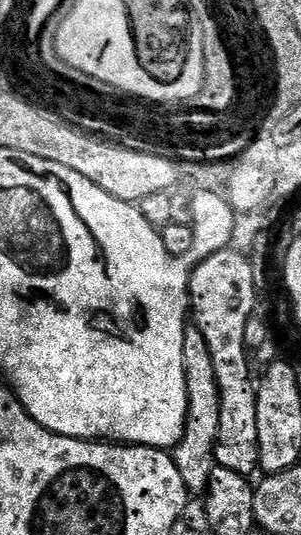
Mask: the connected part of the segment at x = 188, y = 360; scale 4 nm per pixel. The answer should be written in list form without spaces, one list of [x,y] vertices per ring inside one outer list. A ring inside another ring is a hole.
[[[188,325],[185,329],[185,345],[181,345],[181,361],[185,365],[185,393],[187,394],[187,416],[183,426],[181,441],[173,449],[173,458],[181,473],[181,481],[185,481],[188,492],[199,497],[209,485],[210,471],[216,466],[215,446],[217,433],[221,427],[221,397],[217,389],[217,373],[213,369],[213,353],[209,353],[209,344],[201,337],[201,329]]]

